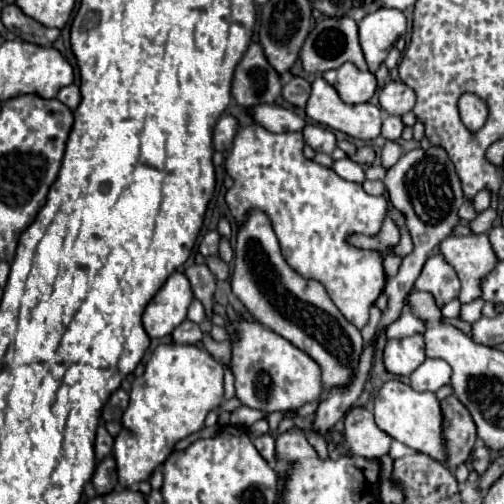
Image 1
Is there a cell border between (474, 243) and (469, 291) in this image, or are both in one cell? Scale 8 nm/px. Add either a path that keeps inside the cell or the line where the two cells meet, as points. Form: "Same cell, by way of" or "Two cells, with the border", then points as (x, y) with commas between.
Same cell, by way of (475, 274)

